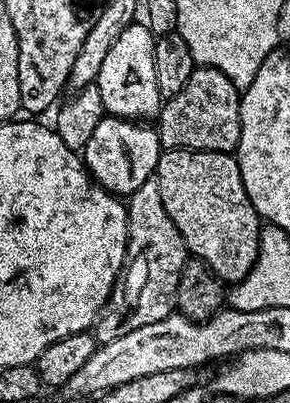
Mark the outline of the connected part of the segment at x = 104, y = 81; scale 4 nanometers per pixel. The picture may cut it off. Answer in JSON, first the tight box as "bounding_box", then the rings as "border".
{"bounding_box":[99,24,161,120],"border":[[[132,24],[117,36],[113,48],[105,56],[105,64],[101,64],[99,81],[101,104],[108,115],[132,120],[151,120],[158,115],[161,105],[157,88],[157,71],[153,65],[156,35],[146,24]]]}

